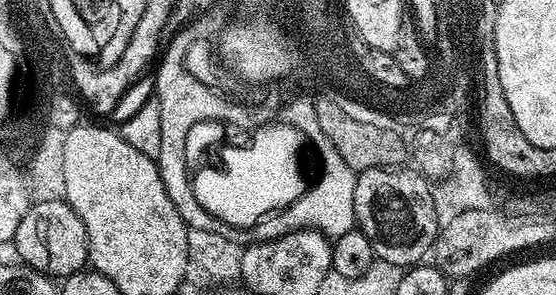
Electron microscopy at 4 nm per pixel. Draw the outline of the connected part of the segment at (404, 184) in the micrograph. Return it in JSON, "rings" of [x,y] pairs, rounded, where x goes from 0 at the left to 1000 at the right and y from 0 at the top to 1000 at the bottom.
{"rings":[[[658,573],[646,583],[637,627],[637,722],[644,776],[662,807],[678,881],[721,912],[754,895],[763,861],[779,847],[793,763],[784,746],[779,668],[768,607],[739,573]]]}

